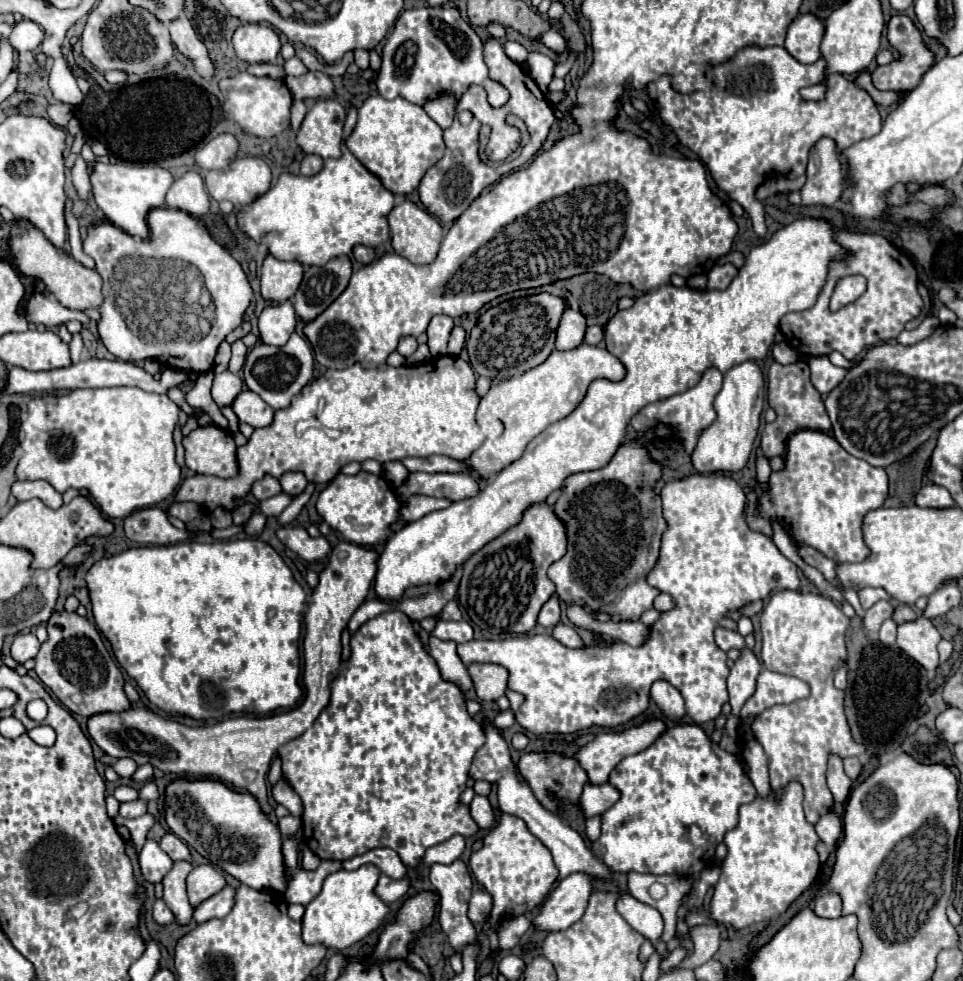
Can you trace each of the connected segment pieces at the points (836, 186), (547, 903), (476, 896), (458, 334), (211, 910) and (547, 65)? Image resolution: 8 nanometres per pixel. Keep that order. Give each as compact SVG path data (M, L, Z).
M820 138L810 150L806 168L806 184L802 186L804 206L832 206L838 202L844 186L844 170L838 160L836 142L832 138Z
M580 872L566 876L542 902L532 924L540 932L560 932L578 922L586 910L592 892L592 880Z
M476 890L468 902L468 918L472 922L486 922L492 910L492 896L486 890Z
M454 326L452 330L452 336L450 336L450 342L448 342L448 354L450 356L458 356L464 348L464 342L466 342L466 332L464 328L460 326Z
M224 886L218 894L214 894L212 898L204 900L196 910L194 910L194 922L206 922L212 918L224 918L232 906L234 906L234 896L236 896L236 888L232 886Z
M530 52L526 58L528 66L530 66L530 76L532 80L538 84L538 88L542 92L548 92L548 84L552 80L552 72L554 72L554 60L542 52Z

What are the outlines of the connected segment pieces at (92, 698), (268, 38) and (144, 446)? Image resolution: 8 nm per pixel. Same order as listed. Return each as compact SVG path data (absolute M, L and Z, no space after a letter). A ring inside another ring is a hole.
M52 612L48 620L48 640L36 654L36 676L54 692L54 696L74 714L94 716L96 712L122 712L130 708L124 694L122 672L106 650L96 626L76 612Z
M242 24L232 36L232 46L236 56L248 64L276 62L280 52L280 38L270 26Z
M118 386L118 388L78 388L70 394L66 394L62 400L44 400L44 402L30 402L28 404L28 420L24 422L24 440L20 440L20 446L24 450L24 456L20 458L18 466L16 466L16 480L46 480L48 484L52 484L56 488L56 492L64 494L68 488L76 488L76 490L86 490L90 500L100 508L100 512L106 518L126 518L128 514L142 510L142 508L150 508L154 504L164 502L168 496L172 496L176 492L176 488L182 482L180 476L180 466L176 464L176 446L174 446L174 428L178 422L178 414L180 408L166 396L166 394L148 394L140 388L132 388L132 386ZM56 432L64 432L64 436L72 436L72 440L76 440L76 452L72 452L72 460L56 460L56 456L52 456L52 448L48 448L48 436L56 436Z

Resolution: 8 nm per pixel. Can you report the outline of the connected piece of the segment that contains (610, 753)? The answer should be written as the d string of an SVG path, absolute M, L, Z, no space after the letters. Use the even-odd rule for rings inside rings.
M646 720L642 726L638 728L628 728L624 732L602 732L596 734L596 738L592 742L588 742L586 746L582 746L572 758L578 760L578 764L586 770L588 774L588 782L590 784L604 784L608 780L608 774L612 772L612 768L626 756L642 752L644 748L648 748L648 744L652 744L652 740L656 740L656 736L660 736L666 730L662 720Z

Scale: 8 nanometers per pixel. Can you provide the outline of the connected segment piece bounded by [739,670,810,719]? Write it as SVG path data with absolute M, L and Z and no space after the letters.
M762 670L758 676L756 694L744 704L744 708L739 713L739 718L744 719L752 716L752 714L760 714L774 704L784 704L784 702L790 704L792 700L806 698L808 692L810 692L808 684L798 680L798 678L774 674L770 670Z

